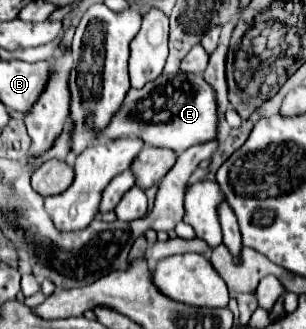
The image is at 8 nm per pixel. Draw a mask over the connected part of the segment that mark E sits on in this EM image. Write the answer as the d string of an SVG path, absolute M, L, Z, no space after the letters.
M163 73L157 81L147 83L143 89L131 89L121 109L111 119L109 127L101 133L101 139L117 139L133 135L145 139L153 147L169 147L177 153L191 145L215 141L219 133L219 111L215 89L195 73Z

